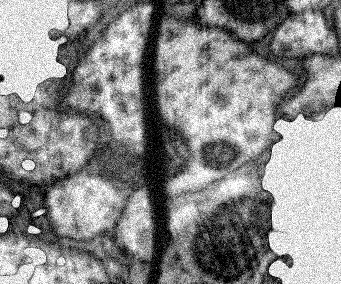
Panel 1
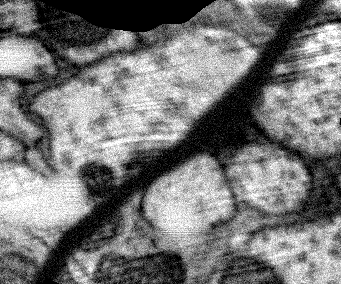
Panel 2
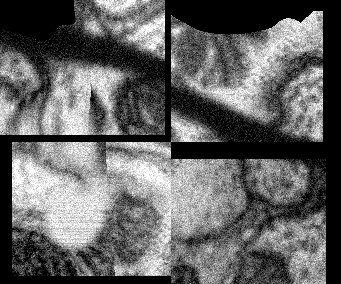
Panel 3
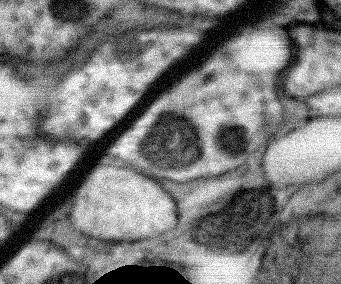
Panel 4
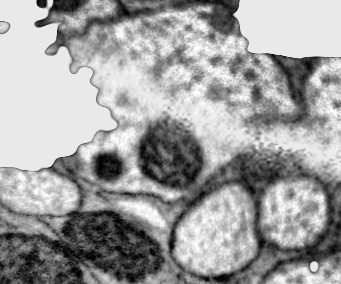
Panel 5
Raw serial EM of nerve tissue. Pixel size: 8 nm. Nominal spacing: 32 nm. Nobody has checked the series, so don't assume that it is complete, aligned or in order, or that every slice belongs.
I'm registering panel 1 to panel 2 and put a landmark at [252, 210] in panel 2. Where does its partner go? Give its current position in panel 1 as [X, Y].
[99, 237]

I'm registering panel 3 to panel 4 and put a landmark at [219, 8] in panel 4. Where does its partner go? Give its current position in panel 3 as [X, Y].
[120, 8]

